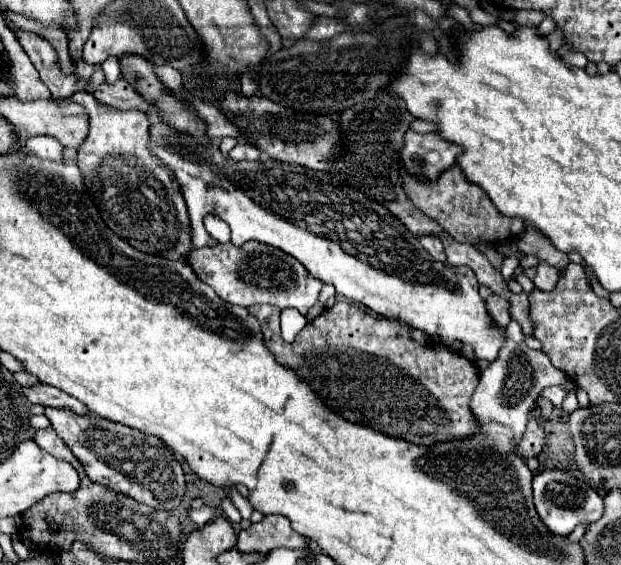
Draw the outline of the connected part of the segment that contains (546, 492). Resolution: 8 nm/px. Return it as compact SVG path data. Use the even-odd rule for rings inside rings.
M544 471L534 477L534 505L544 525L560 537L568 537L582 523L598 521L604 511L602 497L588 483L564 471Z

